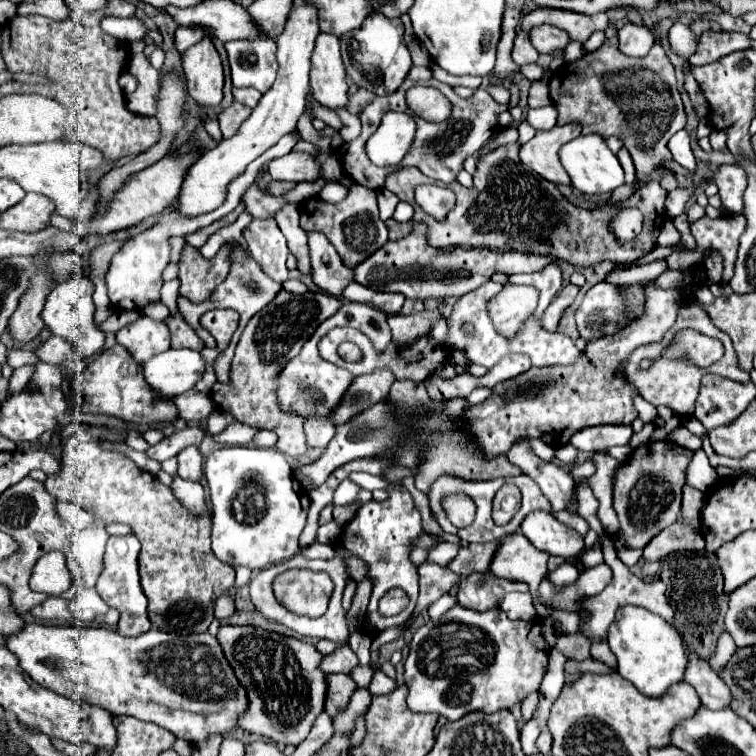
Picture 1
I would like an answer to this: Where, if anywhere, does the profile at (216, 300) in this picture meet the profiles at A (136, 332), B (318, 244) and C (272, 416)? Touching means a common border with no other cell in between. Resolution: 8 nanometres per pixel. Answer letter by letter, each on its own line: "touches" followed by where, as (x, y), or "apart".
A: apart
B: apart
C: touches (240, 335)

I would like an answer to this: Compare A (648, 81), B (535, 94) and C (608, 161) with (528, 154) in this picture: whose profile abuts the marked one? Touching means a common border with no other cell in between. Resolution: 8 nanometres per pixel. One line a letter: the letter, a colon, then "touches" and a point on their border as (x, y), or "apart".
A: touches (572, 122)
B: apart
C: touches (560, 161)

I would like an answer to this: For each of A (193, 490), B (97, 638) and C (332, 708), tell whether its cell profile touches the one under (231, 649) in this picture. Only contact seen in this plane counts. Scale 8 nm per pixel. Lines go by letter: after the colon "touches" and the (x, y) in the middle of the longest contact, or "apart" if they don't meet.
A: apart
B: touches (236, 678)
C: touches (325, 693)

